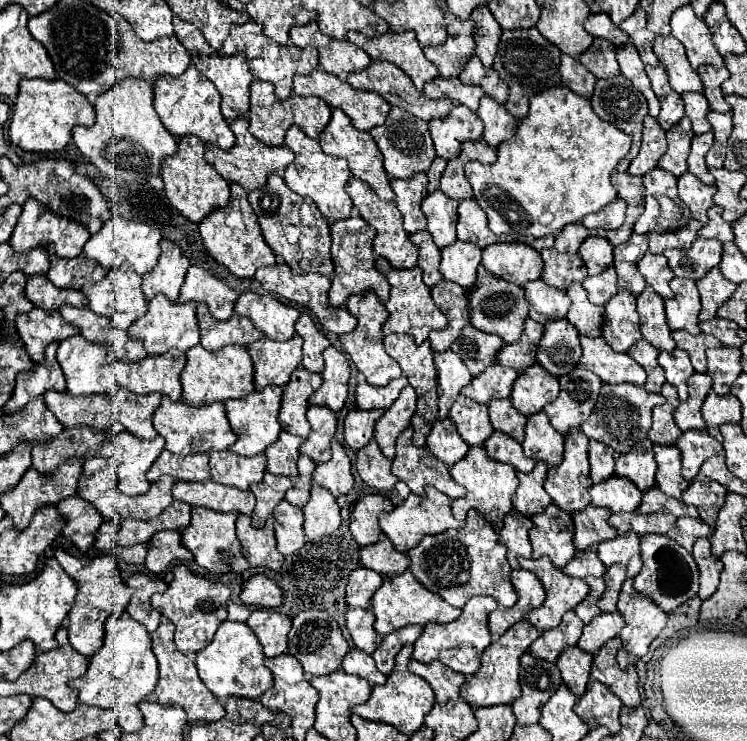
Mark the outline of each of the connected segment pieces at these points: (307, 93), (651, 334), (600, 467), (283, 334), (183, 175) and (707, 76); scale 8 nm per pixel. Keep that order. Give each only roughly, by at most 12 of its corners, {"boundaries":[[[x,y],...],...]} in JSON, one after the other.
{"boundaries":[[[317,69],[297,75],[295,95],[319,97],[347,113],[355,129],[371,131],[391,105]],[[651,287],[637,297],[641,333],[653,347],[673,351],[663,299]],[[589,441],[593,483],[613,477],[615,451]],[[243,293],[235,313],[273,341],[291,339],[295,307]],[[181,137],[161,179],[169,203],[201,223],[229,203],[205,143]],[[715,67],[697,69],[703,81],[703,95],[711,111],[727,113],[721,83],[729,71]]]}

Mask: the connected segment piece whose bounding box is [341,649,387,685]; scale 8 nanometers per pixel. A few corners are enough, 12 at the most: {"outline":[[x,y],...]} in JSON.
{"outline":[[351,649],[341,667],[367,679],[383,685],[387,675],[377,671],[373,657],[361,649]]}

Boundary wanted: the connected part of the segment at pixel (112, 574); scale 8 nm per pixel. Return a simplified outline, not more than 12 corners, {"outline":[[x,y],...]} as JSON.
{"outline":[[55,551],[77,583],[69,643],[91,657],[107,619],[131,599],[109,553],[79,559]]}

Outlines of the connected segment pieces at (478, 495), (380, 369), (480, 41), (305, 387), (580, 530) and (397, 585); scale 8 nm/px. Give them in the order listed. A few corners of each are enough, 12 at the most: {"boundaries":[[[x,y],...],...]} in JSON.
{"boundaries":[[[471,447],[451,467],[471,509],[501,531],[517,471]],[[373,293],[349,297],[357,327],[343,349],[381,387],[403,375],[385,353],[385,305]],[[477,7],[475,55],[493,67],[503,29],[487,7]],[[297,367],[283,387],[279,423],[307,437],[307,399],[321,375]],[[609,509],[573,515],[573,545],[585,551],[617,537]],[[411,571],[385,577],[371,603],[383,637],[405,625],[451,623],[461,609]]]}

